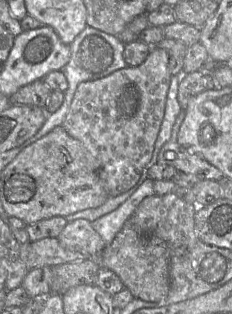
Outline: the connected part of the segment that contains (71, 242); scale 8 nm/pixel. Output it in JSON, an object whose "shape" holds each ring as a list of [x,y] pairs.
{"shape":[[[76,219],[67,223],[58,236],[58,240],[69,250],[92,256],[99,256],[106,246],[92,223],[86,219]]]}

